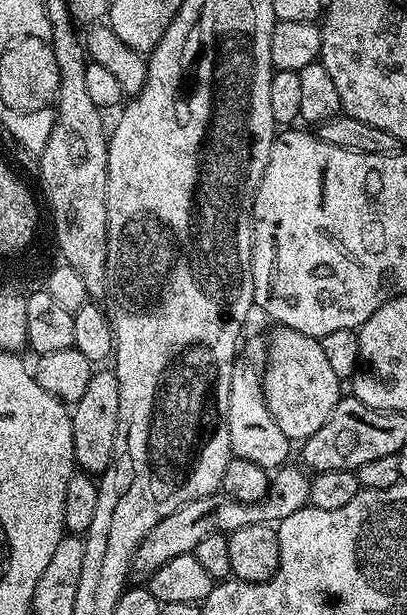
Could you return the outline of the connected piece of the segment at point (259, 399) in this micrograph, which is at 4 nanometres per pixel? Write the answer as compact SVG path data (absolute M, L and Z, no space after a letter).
M254 354L235 358L232 369L232 385L228 389L228 445L231 456L235 459L252 461L252 465L260 465L260 469L271 473L280 467L287 466L292 441L280 433L280 425L272 421L272 413L268 413L266 398L262 392L263 366Z

